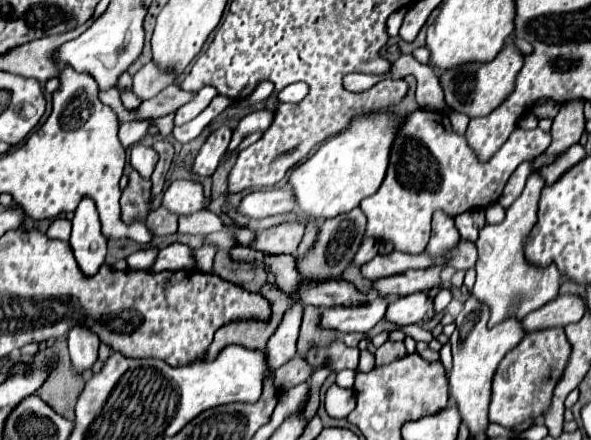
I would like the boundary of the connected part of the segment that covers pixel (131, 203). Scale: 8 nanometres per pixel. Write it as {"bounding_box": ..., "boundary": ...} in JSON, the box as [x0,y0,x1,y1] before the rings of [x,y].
{"bounding_box":[121,171,151,223],"boundary":[[[137,171],[129,173],[129,185],[121,195],[121,219],[125,223],[135,221],[135,217],[145,217],[149,211],[151,181],[143,179]]]}

